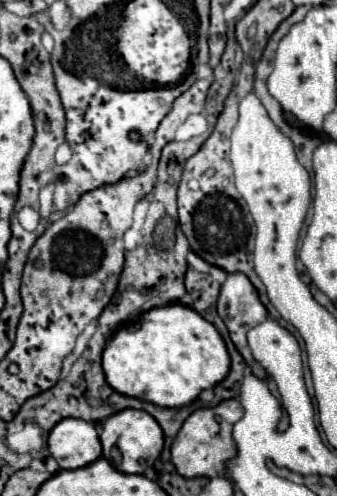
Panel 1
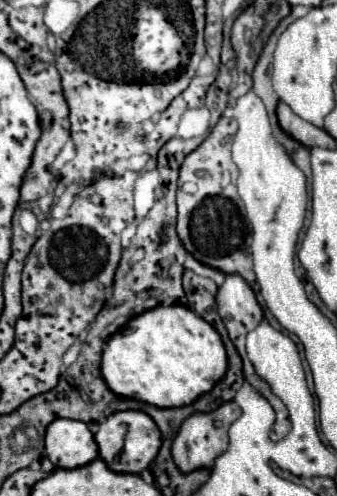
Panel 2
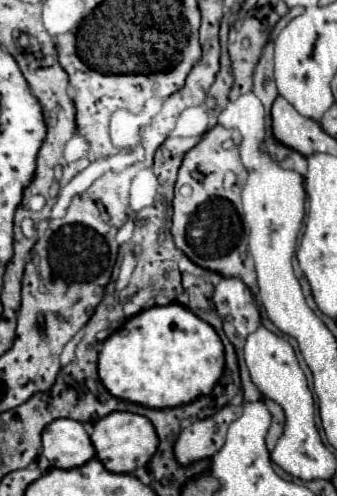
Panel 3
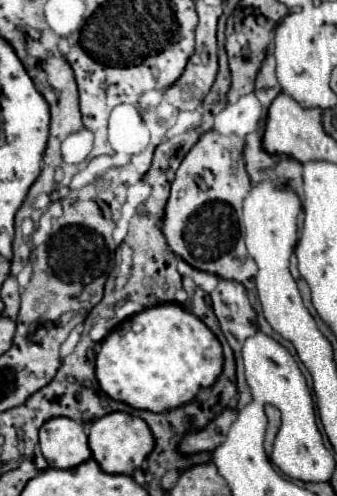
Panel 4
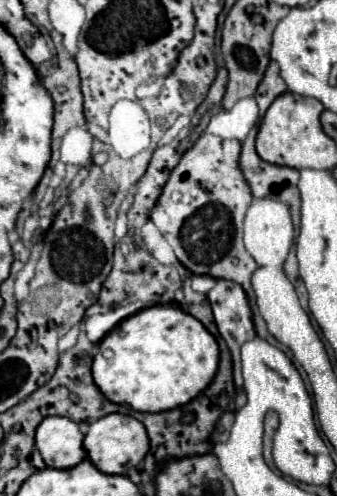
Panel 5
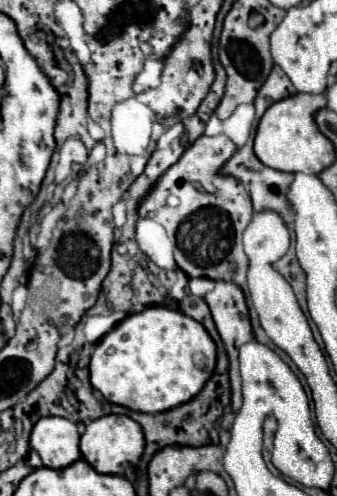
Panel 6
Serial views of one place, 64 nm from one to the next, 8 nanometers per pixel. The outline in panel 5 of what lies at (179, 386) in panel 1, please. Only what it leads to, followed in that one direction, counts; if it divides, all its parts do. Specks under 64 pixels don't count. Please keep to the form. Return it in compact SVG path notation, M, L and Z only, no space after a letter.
M150 306L120 322L100 340L92 374L108 400L128 404L138 412L166 412L196 398L212 382L218 360L218 342L200 320L176 306Z

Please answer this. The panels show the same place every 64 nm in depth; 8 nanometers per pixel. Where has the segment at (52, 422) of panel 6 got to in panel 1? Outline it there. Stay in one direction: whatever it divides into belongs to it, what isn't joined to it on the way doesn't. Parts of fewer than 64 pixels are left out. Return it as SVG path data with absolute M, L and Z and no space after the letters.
M66 418L48 436L48 450L64 470L84 468L102 456L98 430L92 422Z

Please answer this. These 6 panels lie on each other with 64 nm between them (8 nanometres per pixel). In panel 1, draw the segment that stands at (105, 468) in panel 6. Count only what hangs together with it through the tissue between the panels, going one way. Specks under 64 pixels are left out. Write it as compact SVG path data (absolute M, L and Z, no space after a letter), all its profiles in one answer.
M122 410L110 416L102 426L100 440L104 458L124 474L144 474L144 470L154 464L164 448L164 434L160 430L160 424L144 410Z

